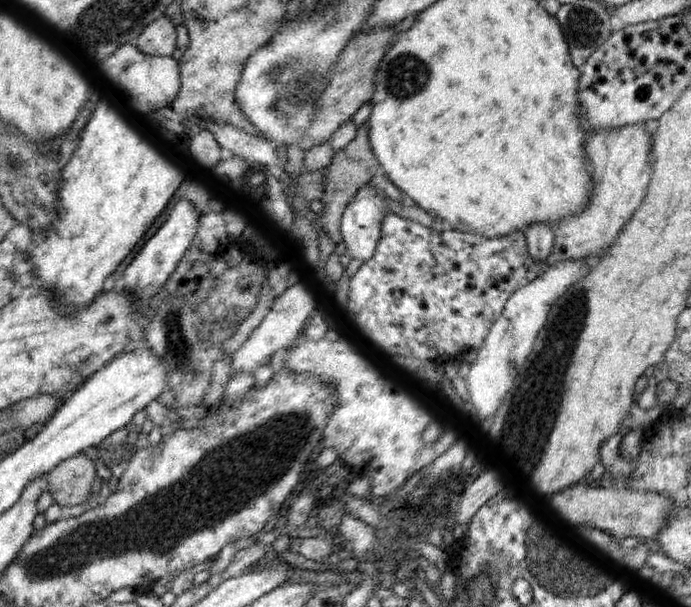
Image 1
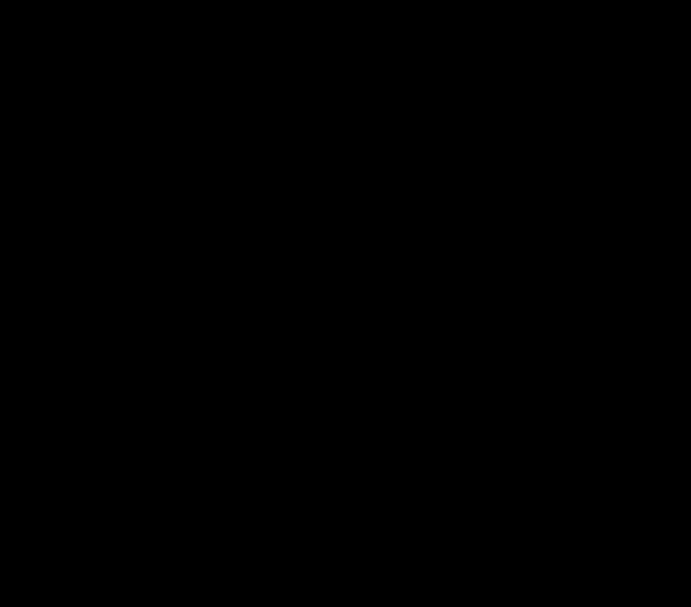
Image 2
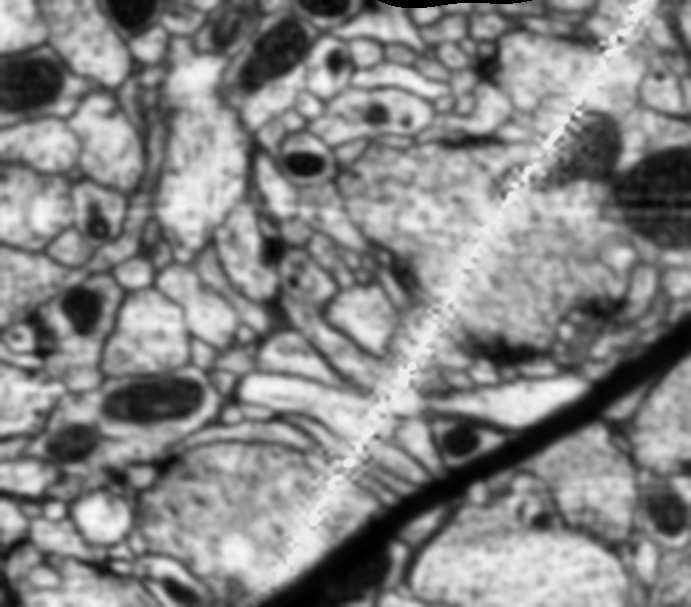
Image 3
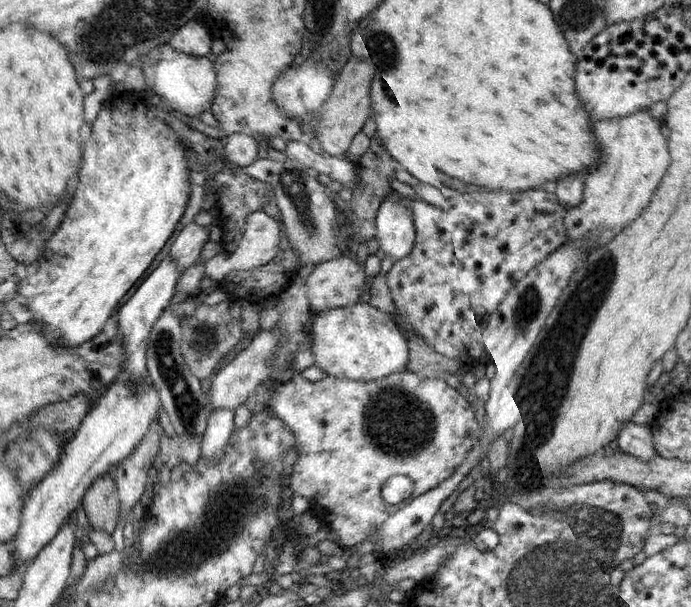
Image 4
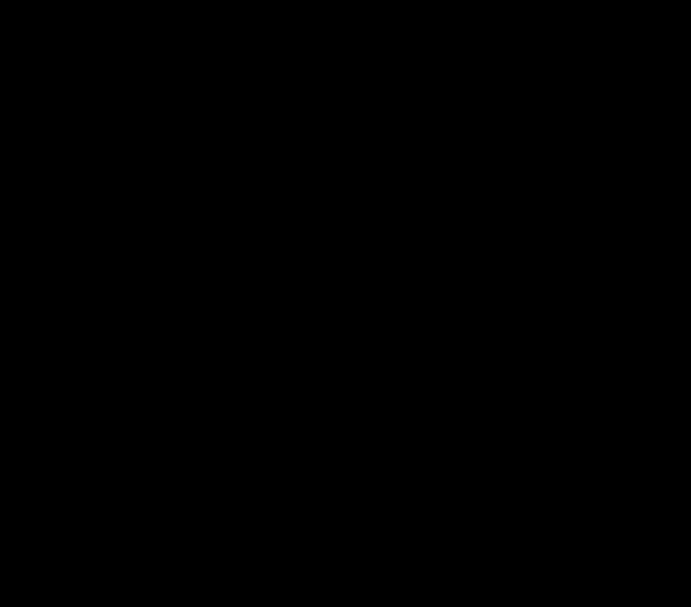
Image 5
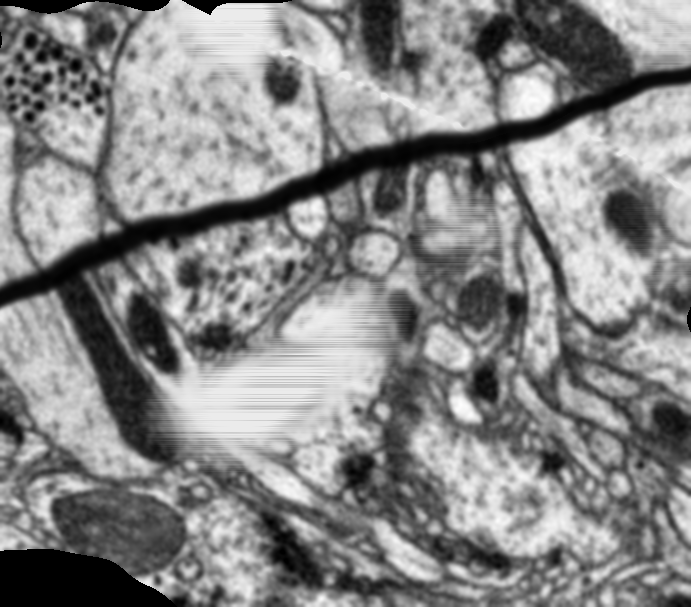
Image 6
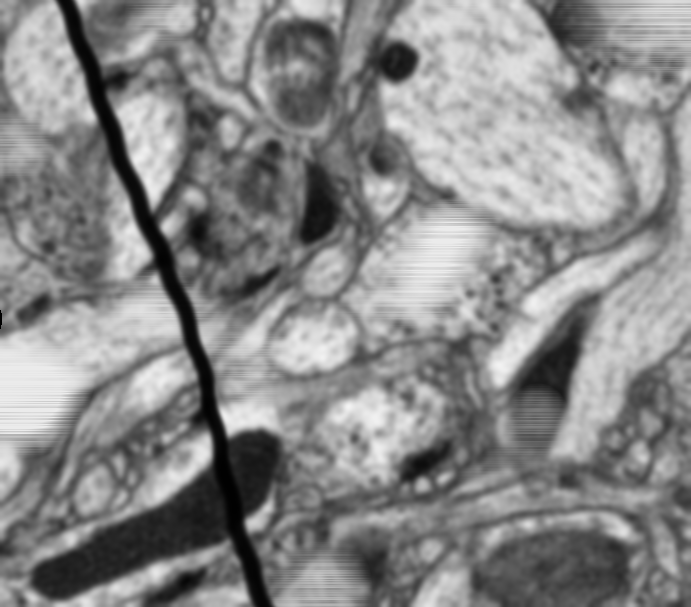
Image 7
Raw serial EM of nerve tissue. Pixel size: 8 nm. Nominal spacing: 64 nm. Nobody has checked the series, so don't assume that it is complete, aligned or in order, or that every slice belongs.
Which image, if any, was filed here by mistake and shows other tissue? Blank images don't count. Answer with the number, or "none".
3

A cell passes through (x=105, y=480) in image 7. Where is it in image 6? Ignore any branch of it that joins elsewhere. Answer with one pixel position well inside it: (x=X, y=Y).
(x=605, y=448)

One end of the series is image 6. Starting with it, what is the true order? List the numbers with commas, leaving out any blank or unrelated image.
6, 4, 1, 7

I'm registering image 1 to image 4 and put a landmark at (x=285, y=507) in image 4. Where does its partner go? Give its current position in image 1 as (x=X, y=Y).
(x=302, y=467)

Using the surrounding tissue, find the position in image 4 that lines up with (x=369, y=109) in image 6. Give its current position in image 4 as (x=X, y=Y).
(x=326, y=105)

